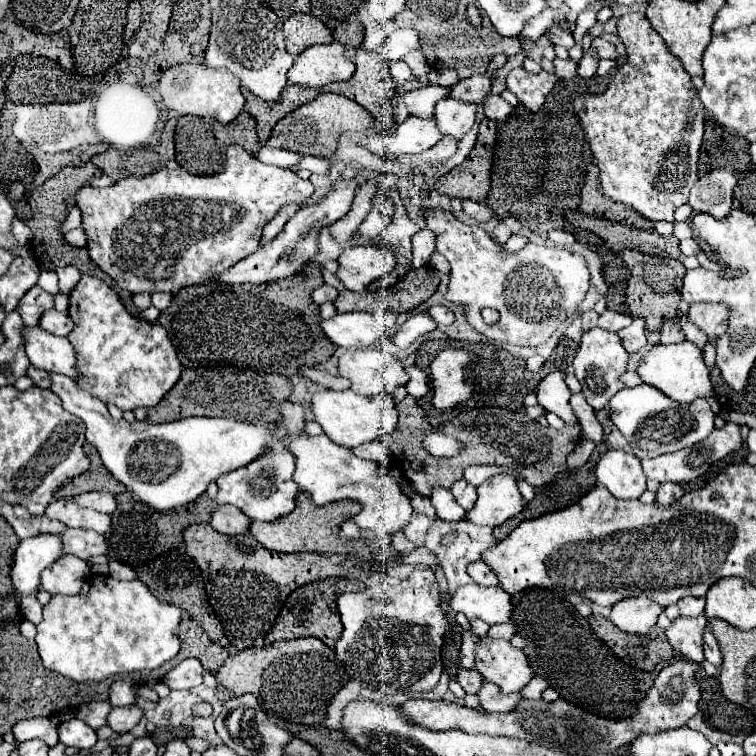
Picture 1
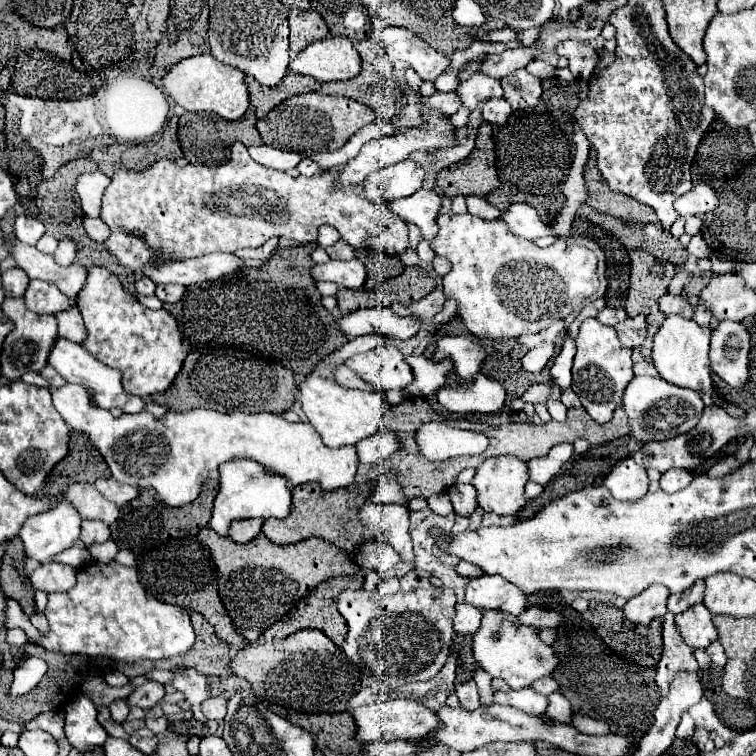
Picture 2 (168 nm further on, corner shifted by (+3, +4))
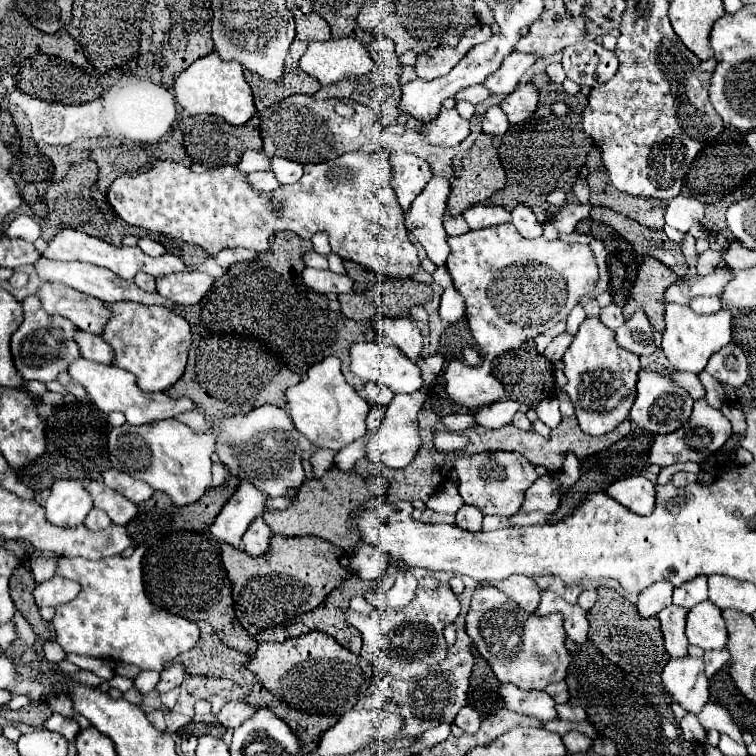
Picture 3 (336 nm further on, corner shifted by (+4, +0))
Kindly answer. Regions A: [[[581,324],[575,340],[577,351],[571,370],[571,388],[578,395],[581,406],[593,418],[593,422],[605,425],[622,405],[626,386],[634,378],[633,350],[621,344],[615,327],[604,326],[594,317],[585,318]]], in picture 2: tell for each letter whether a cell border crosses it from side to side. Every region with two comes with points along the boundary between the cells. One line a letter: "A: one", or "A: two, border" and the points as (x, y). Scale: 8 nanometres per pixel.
A: one

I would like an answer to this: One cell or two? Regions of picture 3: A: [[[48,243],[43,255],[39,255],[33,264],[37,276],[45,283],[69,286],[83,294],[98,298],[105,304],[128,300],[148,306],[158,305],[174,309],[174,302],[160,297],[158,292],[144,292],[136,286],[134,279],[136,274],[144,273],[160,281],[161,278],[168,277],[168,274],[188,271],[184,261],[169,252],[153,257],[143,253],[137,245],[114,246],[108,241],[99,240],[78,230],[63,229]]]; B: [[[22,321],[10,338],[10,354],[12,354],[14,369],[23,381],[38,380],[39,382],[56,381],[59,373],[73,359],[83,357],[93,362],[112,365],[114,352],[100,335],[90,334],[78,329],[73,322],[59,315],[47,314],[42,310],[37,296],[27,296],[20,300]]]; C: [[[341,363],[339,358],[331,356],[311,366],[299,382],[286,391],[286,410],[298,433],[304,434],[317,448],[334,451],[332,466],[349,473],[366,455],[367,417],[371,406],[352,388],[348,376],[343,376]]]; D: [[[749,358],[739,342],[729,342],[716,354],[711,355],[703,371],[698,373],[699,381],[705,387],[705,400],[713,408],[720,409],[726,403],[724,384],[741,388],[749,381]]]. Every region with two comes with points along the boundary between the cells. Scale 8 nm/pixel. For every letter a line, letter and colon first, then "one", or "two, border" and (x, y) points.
A: two, border (42, 255), (51, 259), (94, 263), (111, 269), (121, 277), (133, 280)
B: two, border (78, 329), (73, 334), (73, 340), (80, 356)
C: two, border (365, 437), (356, 439), (336, 453)
D: two, border (704, 368), (713, 376), (723, 385)

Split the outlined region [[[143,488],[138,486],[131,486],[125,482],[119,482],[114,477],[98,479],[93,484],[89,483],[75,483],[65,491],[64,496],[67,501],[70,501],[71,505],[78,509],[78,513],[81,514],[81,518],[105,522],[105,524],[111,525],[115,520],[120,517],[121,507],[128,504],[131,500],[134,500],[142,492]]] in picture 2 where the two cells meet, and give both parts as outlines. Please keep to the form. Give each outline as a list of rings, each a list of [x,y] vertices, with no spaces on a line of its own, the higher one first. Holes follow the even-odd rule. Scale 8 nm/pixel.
[[[114,477],[101,478],[96,482],[93,482],[94,487],[99,493],[102,493],[102,497],[115,502],[118,507],[123,507],[131,500],[134,500],[142,492],[143,488],[138,486],[131,486],[125,482],[119,482]]]
[[[75,483],[65,491],[64,496],[71,505],[78,509],[81,518],[105,522],[111,525],[120,517],[121,507],[115,505],[115,502],[102,497],[94,487],[94,484]]]

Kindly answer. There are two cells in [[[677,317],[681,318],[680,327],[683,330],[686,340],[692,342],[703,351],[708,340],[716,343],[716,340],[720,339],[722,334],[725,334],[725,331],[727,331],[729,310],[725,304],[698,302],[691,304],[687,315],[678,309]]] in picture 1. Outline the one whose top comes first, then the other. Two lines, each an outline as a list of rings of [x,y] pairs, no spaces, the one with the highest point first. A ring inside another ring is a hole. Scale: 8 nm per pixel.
[[[698,302],[691,304],[687,320],[707,334],[708,340],[716,343],[727,331],[728,306],[720,303]]]
[[[678,309],[677,317],[681,318],[680,327],[683,330],[686,340],[692,342],[693,344],[698,346],[698,348],[700,348],[701,351],[703,351],[704,347],[708,343],[708,338],[706,336],[707,334],[699,330],[699,328],[697,328],[697,326],[695,326],[694,324],[691,324],[691,322],[687,320],[686,316],[686,314],[682,313]]]

